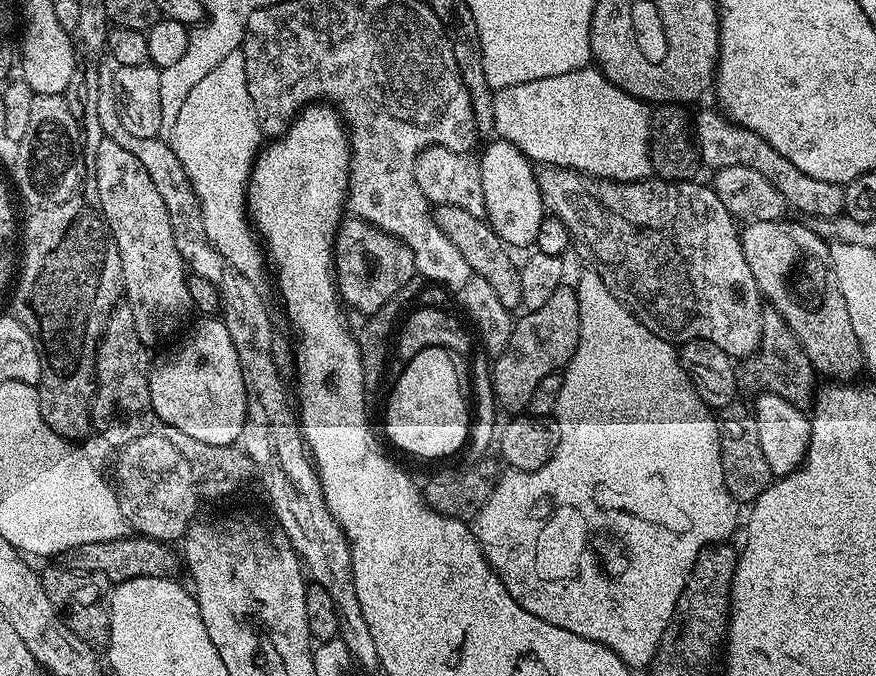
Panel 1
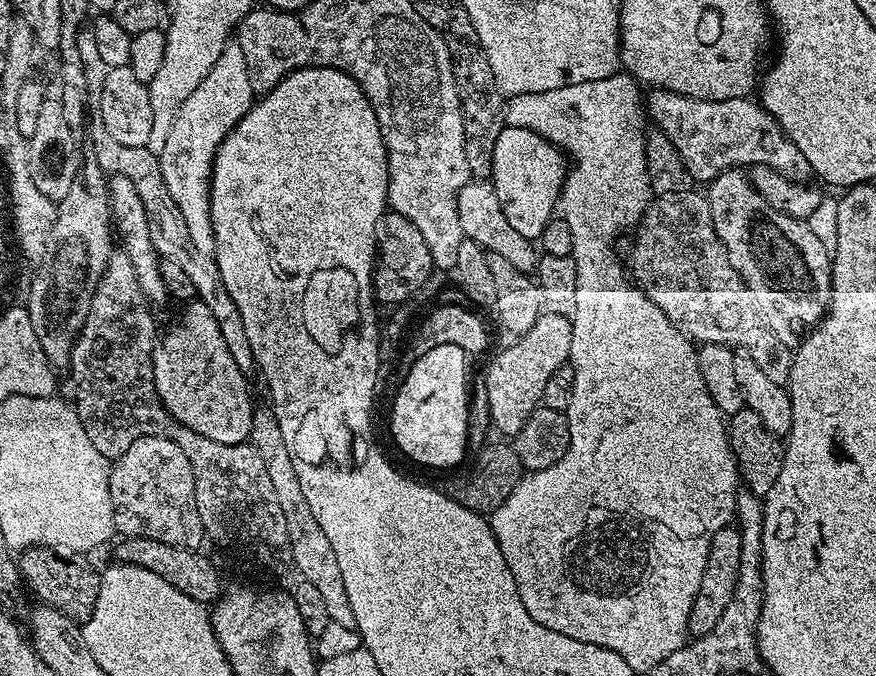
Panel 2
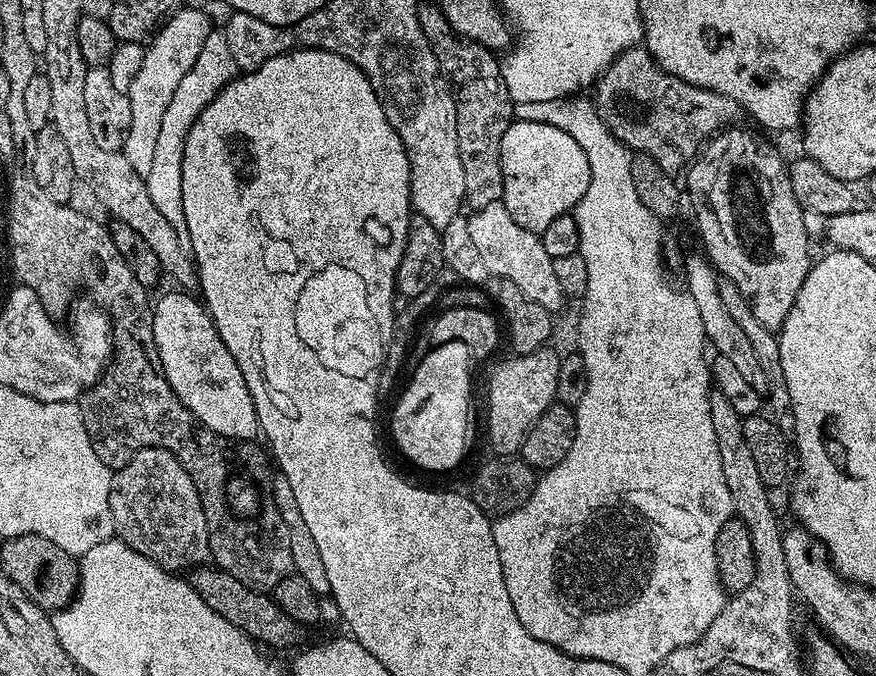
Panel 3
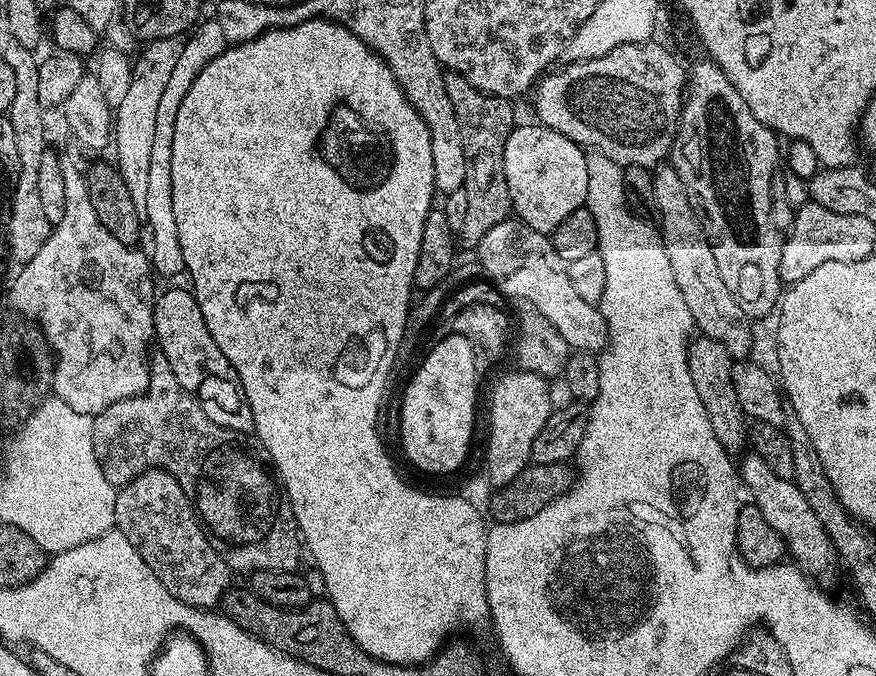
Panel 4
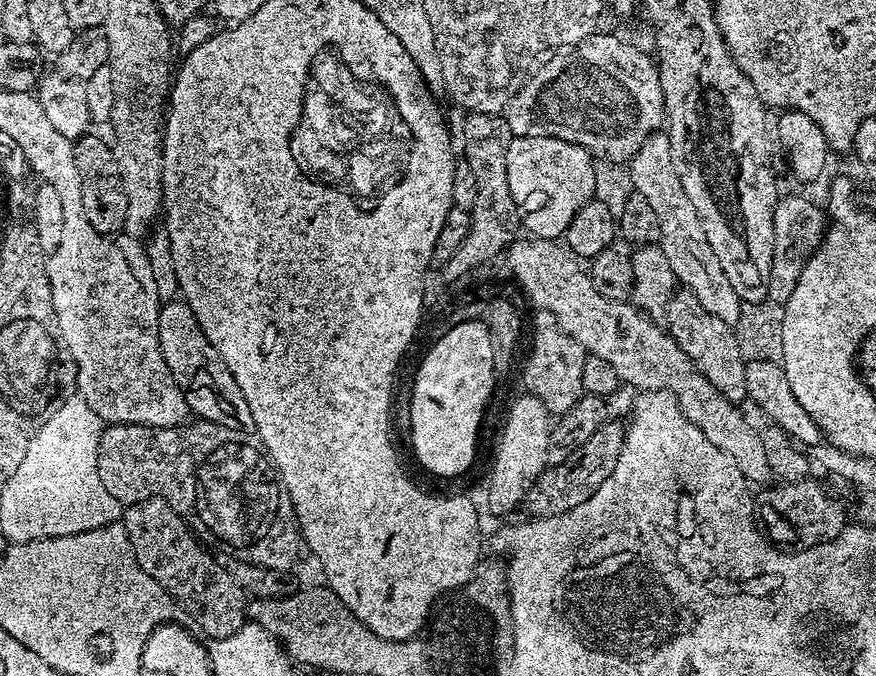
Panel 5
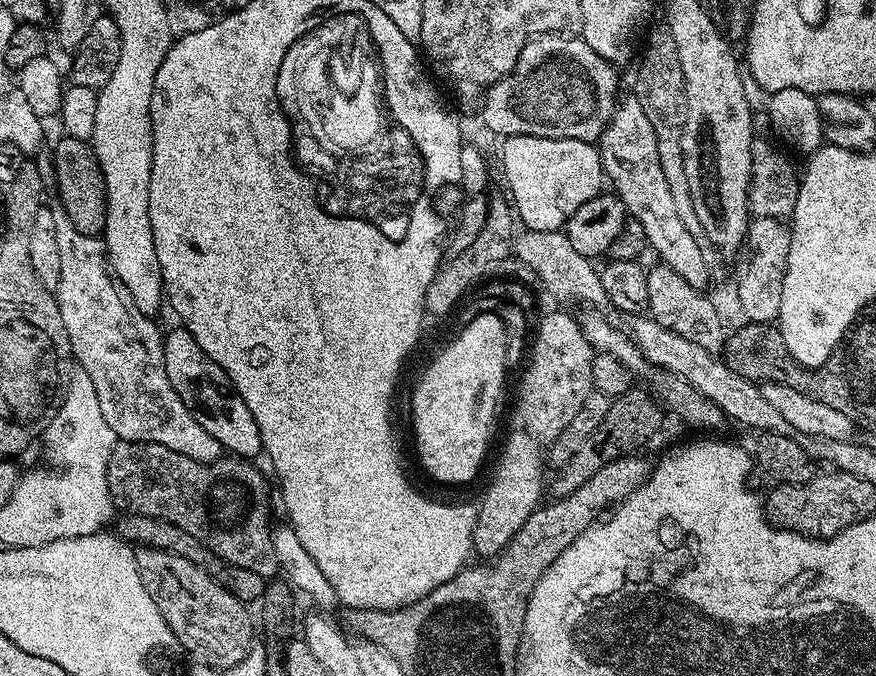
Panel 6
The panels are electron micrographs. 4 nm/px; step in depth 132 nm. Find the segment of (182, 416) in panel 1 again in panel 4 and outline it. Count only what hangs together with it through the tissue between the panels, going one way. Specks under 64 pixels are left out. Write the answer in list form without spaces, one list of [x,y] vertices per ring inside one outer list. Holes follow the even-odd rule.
[[[187,287],[168,288],[161,296],[159,293],[155,297],[152,327],[158,351],[166,358],[166,362],[170,362],[170,370],[174,370],[174,378],[178,378],[182,390],[189,392],[202,406],[202,410],[206,410],[206,414],[218,422],[218,426],[226,426],[235,432],[251,433],[252,411],[238,374],[234,366],[226,362],[226,354],[218,350],[214,338],[210,338],[202,310]]]

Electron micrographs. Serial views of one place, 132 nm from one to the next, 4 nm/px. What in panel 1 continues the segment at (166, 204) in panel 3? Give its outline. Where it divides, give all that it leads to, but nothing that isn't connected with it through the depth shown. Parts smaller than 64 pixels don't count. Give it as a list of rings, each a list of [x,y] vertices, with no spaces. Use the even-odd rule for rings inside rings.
[[[237,50],[226,54],[190,94],[186,94],[186,102],[174,122],[172,132],[166,138],[172,145],[174,154],[178,154],[178,162],[186,170],[186,178],[194,186],[194,194],[202,210],[202,222],[206,226],[206,238],[238,270],[254,285],[263,285],[264,264],[266,268],[266,252],[246,215],[246,189],[248,178],[252,175],[252,165],[262,147],[262,133],[258,110],[254,110],[254,102],[250,98],[250,90],[246,86],[246,62],[243,51]]]

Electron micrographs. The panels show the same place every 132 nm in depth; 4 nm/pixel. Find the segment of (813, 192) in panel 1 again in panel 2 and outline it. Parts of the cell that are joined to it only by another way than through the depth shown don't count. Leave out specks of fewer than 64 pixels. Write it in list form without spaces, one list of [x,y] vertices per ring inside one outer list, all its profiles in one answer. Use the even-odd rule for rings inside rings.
[[[653,88],[646,96],[646,116],[655,127],[664,131],[670,142],[674,142],[674,150],[678,152],[678,158],[682,158],[682,166],[686,166],[693,181],[711,182],[724,172],[753,164],[770,166],[770,170],[778,170],[791,180],[808,182],[813,179],[814,173],[810,162],[806,162],[806,154],[794,146],[780,123],[755,99],[695,100]]]

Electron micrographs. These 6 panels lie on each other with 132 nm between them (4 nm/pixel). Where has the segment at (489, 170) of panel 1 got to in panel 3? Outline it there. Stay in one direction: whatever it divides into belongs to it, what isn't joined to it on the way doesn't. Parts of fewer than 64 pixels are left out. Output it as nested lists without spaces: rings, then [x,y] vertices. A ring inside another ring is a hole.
[[[513,119],[506,134],[502,134],[502,203],[506,210],[510,210],[510,218],[514,218],[518,226],[537,234],[544,232],[554,218],[569,215],[575,209],[582,194],[586,194],[586,186],[590,186],[590,162],[586,162],[582,146],[578,146],[566,130],[558,130],[558,126],[546,122]]]

